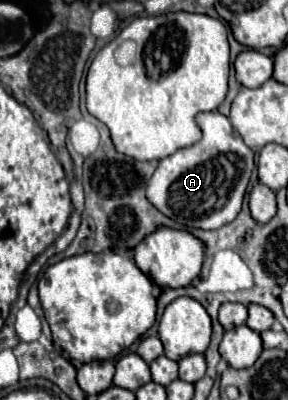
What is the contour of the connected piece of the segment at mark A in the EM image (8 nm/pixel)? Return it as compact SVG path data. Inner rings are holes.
M219 111L199 113L197 125L203 131L201 141L159 161L147 183L147 199L163 215L187 229L219 229L239 215L255 159L253 151Z

